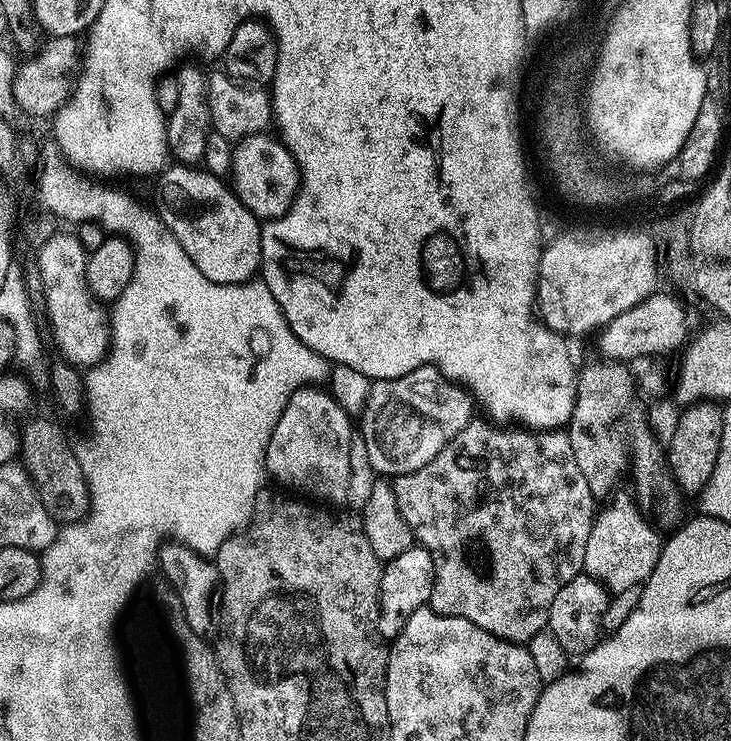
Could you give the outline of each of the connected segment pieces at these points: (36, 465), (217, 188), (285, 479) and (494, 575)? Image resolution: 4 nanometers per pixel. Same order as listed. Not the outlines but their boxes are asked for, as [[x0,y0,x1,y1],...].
[[19,420,90,525],[155,164,261,284],[264,386,374,509],[391,418,598,645]]

